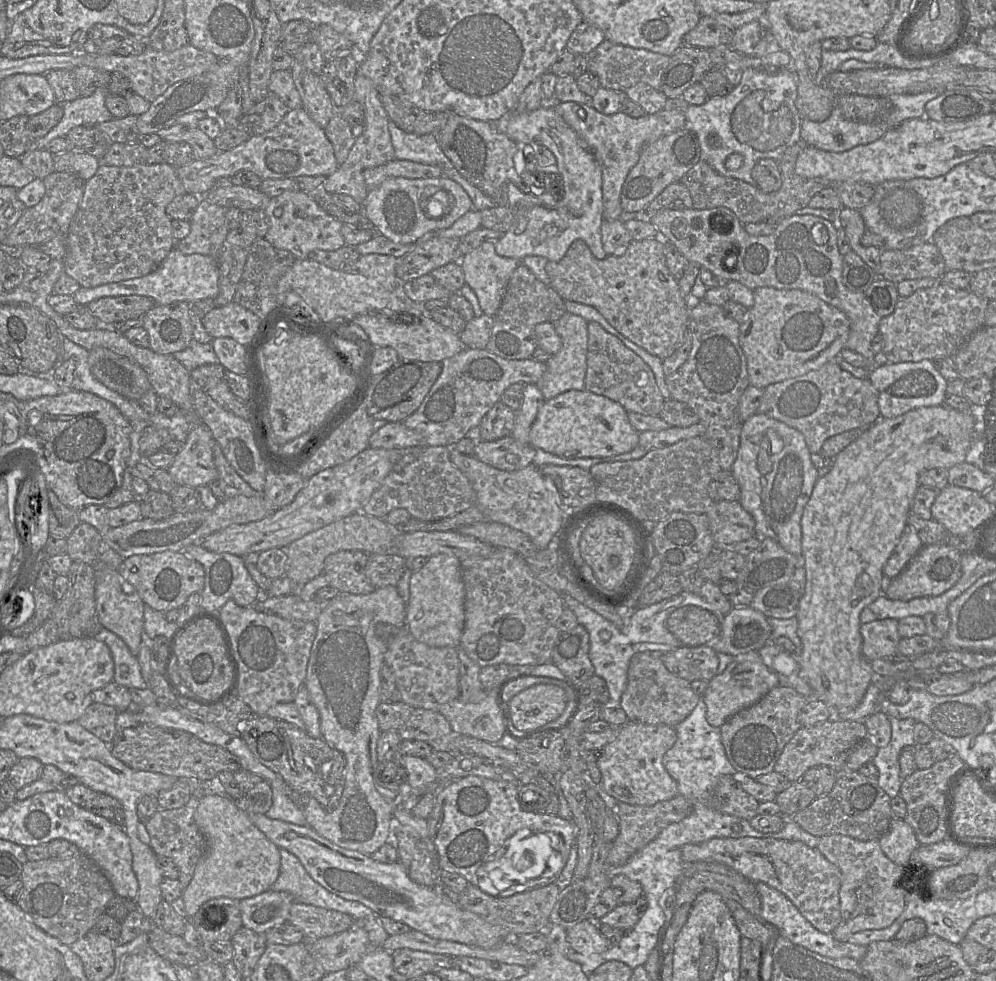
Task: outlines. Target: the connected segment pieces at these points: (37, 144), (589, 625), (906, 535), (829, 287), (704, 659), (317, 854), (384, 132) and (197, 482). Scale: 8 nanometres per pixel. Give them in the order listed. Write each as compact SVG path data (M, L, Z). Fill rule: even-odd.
M101 86L88 97L79 97L62 104L63 117L60 122L44 137L32 141L31 150L44 149L48 143L58 137L66 137L68 132L78 126L94 126L110 121L112 114L105 104L109 91L106 86Z
M562 594L564 606L571 609L577 622L583 625L589 633L590 648L589 658L594 666L595 675L603 678L609 691L609 703L612 706L620 706L620 700L626 689L628 667L632 656L635 654L632 644L619 628L603 616L583 605L568 594Z
M909 524L904 527L901 538L883 568L884 576L896 578L920 551L923 544L915 530Z
M717 207L698 210L695 208L672 210L664 209L650 218L651 223L658 229L664 241L673 243L688 262L695 262L702 268L709 270L722 282L737 281L751 290L760 287L773 287L776 289L799 289L811 293L827 304L843 312L849 320L850 331L845 348L861 354L867 362L870 372L875 367L875 354L871 342L879 333L881 317L875 312L872 305L862 292L853 292L843 283L843 256L837 244L837 229L835 225L824 218L814 215L794 214L781 220L775 231L767 236L753 236L748 234L744 225L728 208ZM732 250L737 252L737 261L734 268L726 268L724 259Z
M706 645L681 646L665 652L662 662L669 672L689 682L711 680L719 665L717 652Z
M249 812L252 823L279 848L295 855L307 873L329 892L350 901L357 901L371 909L379 917L388 917L408 925L434 939L449 940L491 949L511 939L501 926L488 923L479 915L462 909L454 896L444 888L420 885L408 876L399 861L381 863L370 855L335 845L317 834L307 824L299 826L270 819L264 814Z
M357 72L354 90L354 100L358 101L364 110L364 130L360 136L355 138L346 161L339 165L334 173L326 177L322 189L329 193L350 195L358 203L363 204L368 195L363 172L368 168L377 167L395 159L395 152L388 129L388 114L382 105L380 94L374 83L362 73Z
M203 423L195 424L168 471L178 486L198 488L218 480L213 449L216 440Z

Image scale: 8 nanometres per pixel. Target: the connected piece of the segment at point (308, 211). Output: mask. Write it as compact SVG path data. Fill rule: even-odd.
M284 191L271 198L263 211L269 218L269 229L264 238L274 247L290 251L296 259L308 258L315 249L334 251L345 245L341 234L343 223L326 213L307 192Z

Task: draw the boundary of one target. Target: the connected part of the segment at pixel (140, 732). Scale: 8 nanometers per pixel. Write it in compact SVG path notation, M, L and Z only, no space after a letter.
M139 723L118 733L116 729L116 738L112 744L108 745L115 758L134 770L161 773L178 779L187 779L187 781L212 783L221 772L229 771L234 773L242 769L239 759L224 747L206 743L183 730L150 724Z

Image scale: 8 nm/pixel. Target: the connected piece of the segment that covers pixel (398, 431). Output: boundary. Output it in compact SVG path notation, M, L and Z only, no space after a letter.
M388 422L369 438L369 447L372 448L399 449L411 446L426 446L425 437L407 428L403 422Z

